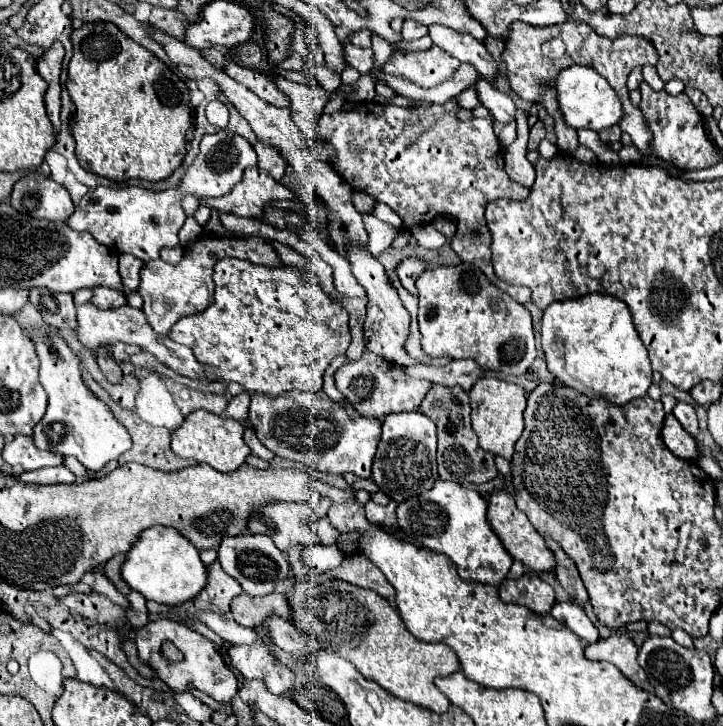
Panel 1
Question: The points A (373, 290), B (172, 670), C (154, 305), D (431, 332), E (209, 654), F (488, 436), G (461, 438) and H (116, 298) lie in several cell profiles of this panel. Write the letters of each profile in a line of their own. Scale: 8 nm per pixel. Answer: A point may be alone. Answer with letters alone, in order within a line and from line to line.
A
B E
C
D
F
G
H

